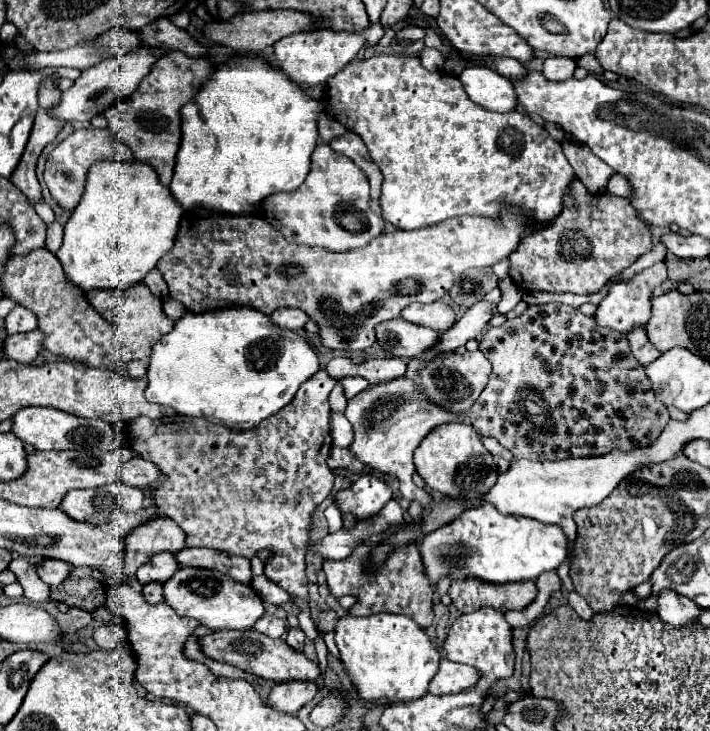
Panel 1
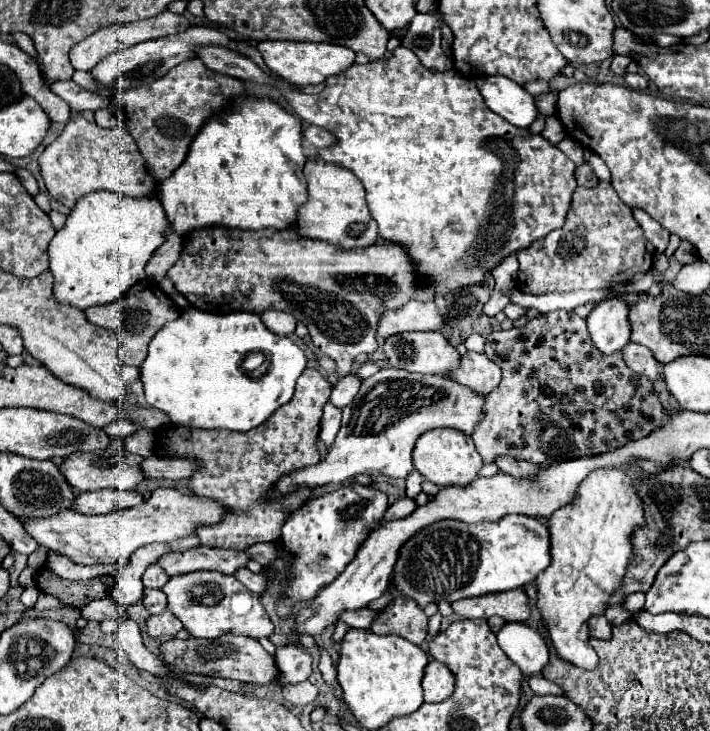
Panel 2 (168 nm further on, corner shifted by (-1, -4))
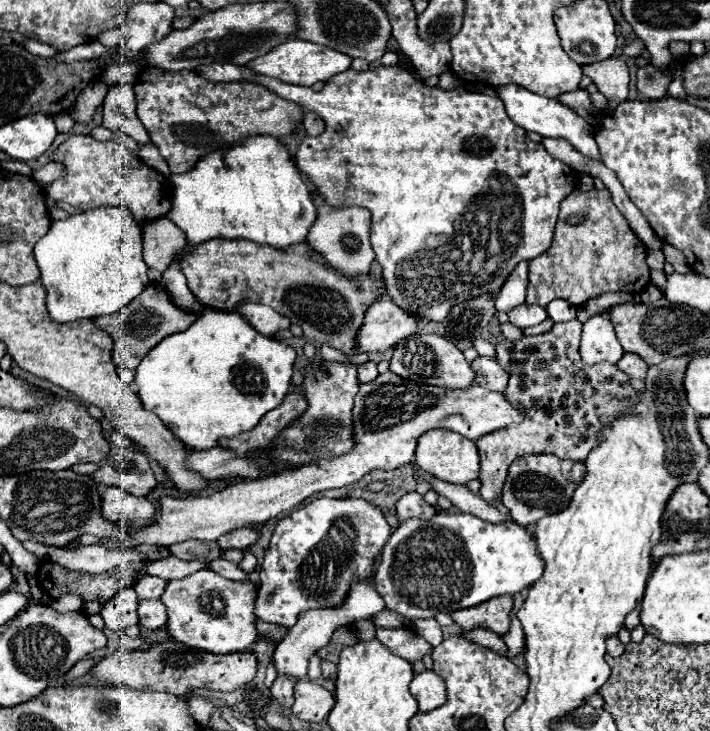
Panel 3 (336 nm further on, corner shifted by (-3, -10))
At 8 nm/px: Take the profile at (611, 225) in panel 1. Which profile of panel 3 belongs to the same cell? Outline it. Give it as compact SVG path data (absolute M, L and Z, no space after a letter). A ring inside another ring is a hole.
M574 190L560 204L560 216L558 216L552 246L548 248L548 252L528 262L528 278L530 278L528 294L526 294L528 304L548 306L554 298L564 298L570 304L580 306L586 300L600 296L602 292L618 292L618 290L642 292L646 284L650 284L650 268L646 264L644 244L638 240L628 220L612 204L612 196L608 194L608 190L592 190L592 192Z

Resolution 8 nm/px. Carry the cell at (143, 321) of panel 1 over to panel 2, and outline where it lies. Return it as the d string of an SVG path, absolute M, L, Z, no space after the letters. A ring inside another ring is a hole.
M148 280L148 282L138 282L130 292L126 292L120 300L112 302L112 304L88 308L86 316L92 324L102 326L102 328L110 328L112 332L116 332L116 336L120 340L118 358L122 360L122 364L140 366L142 360L146 358L146 350L148 350L148 344L154 338L154 334L166 322L176 320L180 316L180 312L174 306L174 302L160 290L160 286L152 280Z

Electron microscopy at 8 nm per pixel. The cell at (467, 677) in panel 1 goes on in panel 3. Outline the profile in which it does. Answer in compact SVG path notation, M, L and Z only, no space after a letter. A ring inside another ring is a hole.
M424 670L422 674L416 674L410 682L410 692L418 700L420 712L434 710L448 700L444 680L440 680L440 676L436 676L434 670Z

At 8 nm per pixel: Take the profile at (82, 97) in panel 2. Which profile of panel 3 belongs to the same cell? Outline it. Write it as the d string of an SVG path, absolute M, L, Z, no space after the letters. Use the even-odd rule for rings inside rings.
M132 84L109 87L103 105L102 125L110 130L120 130L132 136L138 144L146 144L148 134L136 116L136 100Z

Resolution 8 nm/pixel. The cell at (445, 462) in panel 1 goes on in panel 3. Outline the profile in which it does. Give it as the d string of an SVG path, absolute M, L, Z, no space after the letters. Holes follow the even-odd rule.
M428 430L424 436L420 436L414 464L424 472L450 484L468 484L480 474L476 444L452 430Z

